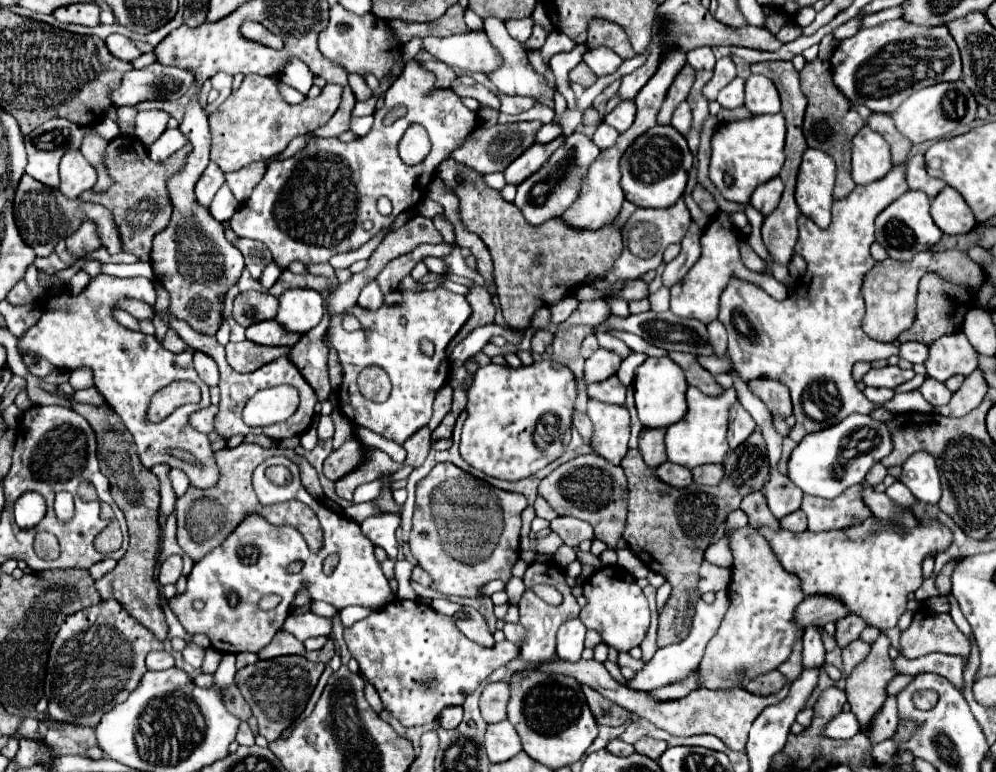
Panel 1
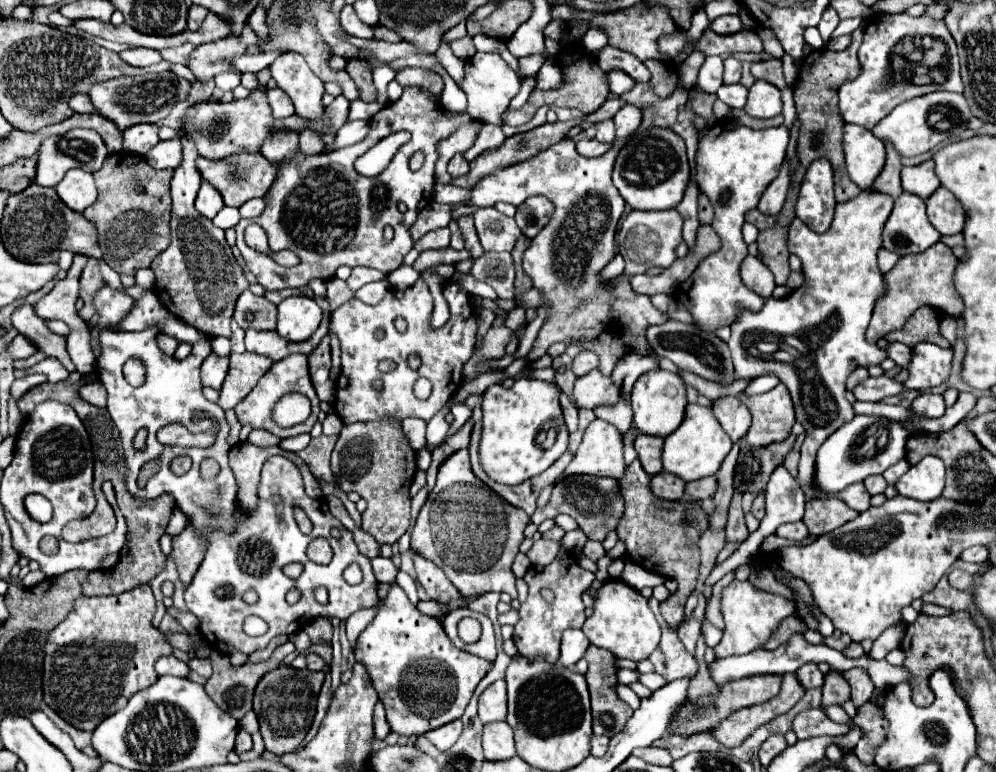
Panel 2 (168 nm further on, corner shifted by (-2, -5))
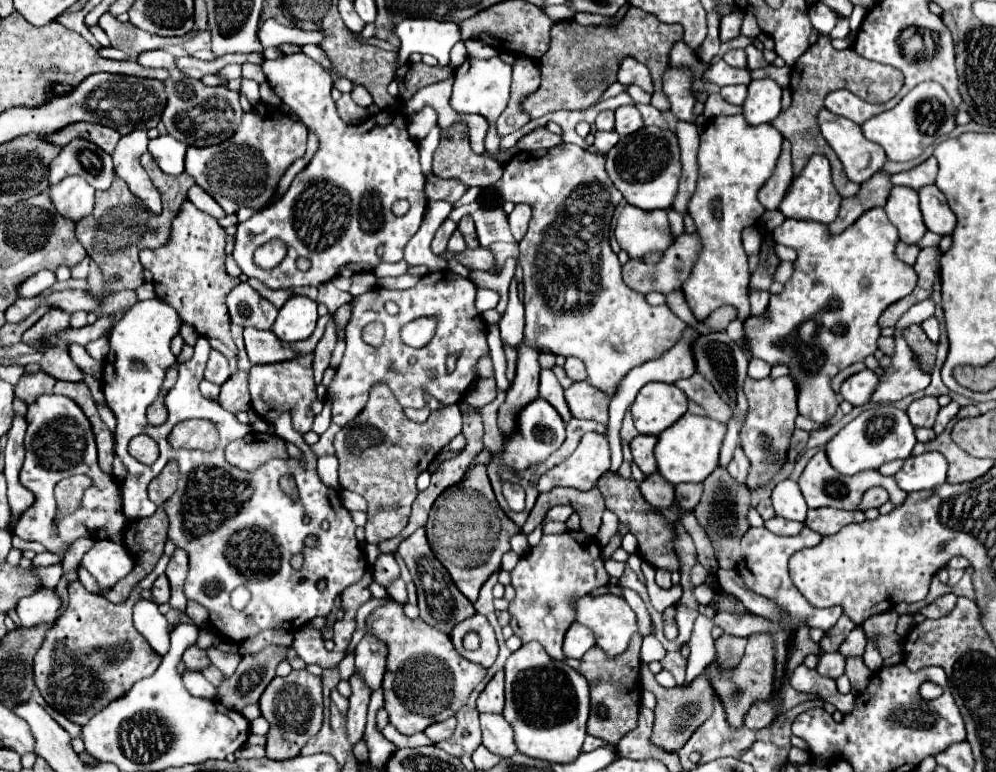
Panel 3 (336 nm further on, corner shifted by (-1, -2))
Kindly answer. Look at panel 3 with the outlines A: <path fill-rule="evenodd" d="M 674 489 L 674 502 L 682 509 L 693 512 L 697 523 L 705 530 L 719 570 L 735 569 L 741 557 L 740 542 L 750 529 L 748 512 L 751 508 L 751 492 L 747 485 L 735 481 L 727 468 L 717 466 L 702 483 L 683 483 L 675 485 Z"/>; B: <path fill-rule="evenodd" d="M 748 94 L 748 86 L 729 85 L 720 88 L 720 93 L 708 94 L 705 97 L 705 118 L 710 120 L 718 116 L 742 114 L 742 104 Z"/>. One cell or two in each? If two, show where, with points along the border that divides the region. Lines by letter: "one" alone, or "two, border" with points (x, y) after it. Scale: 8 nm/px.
A: two, border (702, 483), (701, 496), (691, 511)
B: two, border (719, 94), (728, 102), (741, 106)

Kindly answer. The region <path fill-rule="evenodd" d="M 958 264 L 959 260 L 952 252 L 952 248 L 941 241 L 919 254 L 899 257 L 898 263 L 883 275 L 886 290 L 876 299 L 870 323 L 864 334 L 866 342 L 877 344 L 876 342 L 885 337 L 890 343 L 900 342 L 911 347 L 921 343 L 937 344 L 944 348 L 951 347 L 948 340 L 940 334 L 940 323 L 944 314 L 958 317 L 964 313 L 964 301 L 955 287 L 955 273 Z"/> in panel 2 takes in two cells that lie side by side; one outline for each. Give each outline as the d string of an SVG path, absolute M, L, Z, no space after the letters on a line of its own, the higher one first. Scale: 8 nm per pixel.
M938 241L936 245L920 252L899 257L898 263L883 275L886 290L874 305L870 323L865 330L865 340L877 344L891 332L900 330L908 318L924 305L931 305L944 314L958 317L964 313L964 301L955 287L956 267L958 258L946 244Z
M924 305L904 323L904 327L891 332L885 338L890 343L900 342L914 347L916 344L932 343L944 348L951 344L940 334L940 323L944 313L931 305Z

